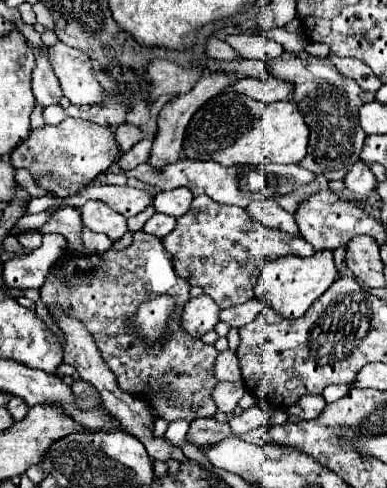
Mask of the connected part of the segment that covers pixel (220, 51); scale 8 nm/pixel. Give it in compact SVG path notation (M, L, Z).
M210 36L206 42L206 54L210 54L214 60L238 60L236 52L220 38Z

